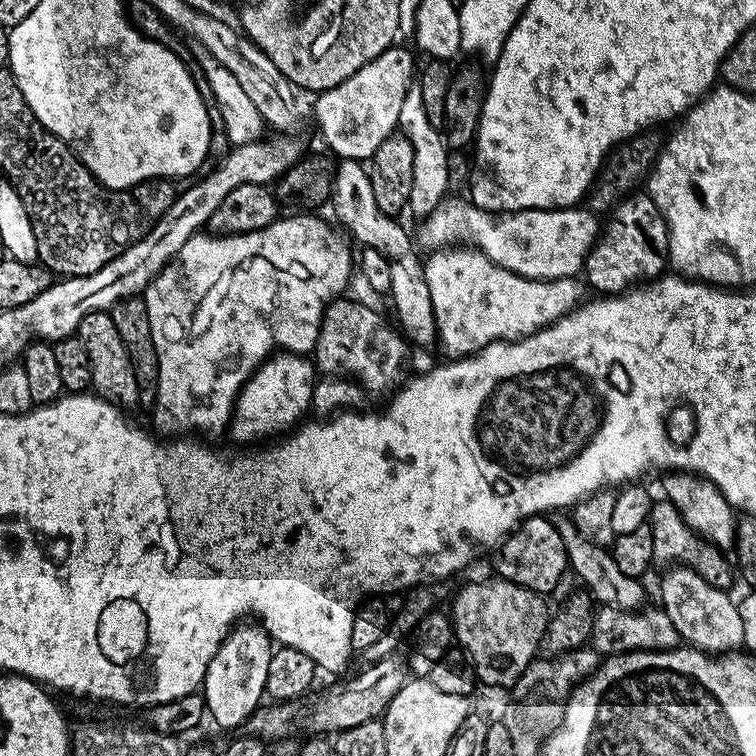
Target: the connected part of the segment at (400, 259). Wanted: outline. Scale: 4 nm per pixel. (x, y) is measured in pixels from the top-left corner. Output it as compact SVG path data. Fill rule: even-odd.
M340 160L336 164L336 182L332 192L330 208L333 208L337 220L361 243L363 247L378 250L384 254L391 264L390 280L391 290L388 293L394 304L396 316L400 322L399 327L405 334L405 337L411 342L420 346L428 346L437 341L437 329L435 314L433 312L430 290L426 284L423 259L419 258L416 250L417 245L407 230L398 225L389 213L377 209L377 203L374 199L373 184L369 180L368 168L359 160Z

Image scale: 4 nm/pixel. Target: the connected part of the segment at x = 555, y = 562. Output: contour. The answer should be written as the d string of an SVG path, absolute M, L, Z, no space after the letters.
M547 515L531 516L518 525L499 545L496 556L495 575L501 580L509 580L531 592L549 594L560 584L564 571L569 571L566 548L555 523Z

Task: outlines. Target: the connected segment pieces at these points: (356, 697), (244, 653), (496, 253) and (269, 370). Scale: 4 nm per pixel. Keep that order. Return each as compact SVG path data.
M400 654L382 658L382 662L367 665L363 670L365 672L357 680L352 680L349 684L336 684L325 696L313 695L307 701L308 713L304 716L304 724L312 731L309 733L339 734L346 730L354 730L354 726L362 726L362 722L381 719L394 694L402 690L410 676L405 657Z
M244 622L233 627L228 637L218 646L214 658L204 675L202 695L205 705L210 706L210 716L220 728L236 728L247 725L252 713L261 707L265 699L266 666L274 651L274 641L256 622Z
M445 199L425 215L418 234L416 232L417 243L433 252L459 243L462 237L496 265L528 279L577 277L583 271L589 250L595 247L602 231L599 215L586 206L523 208L517 212L488 213L471 201L452 199Z
M303 355L269 356L236 395L236 407L232 409L230 421L233 438L244 444L240 446L248 446L251 440L260 440L263 436L276 438L293 431L305 419L304 411L307 413L311 409L312 385L317 379L318 372L313 361Z

